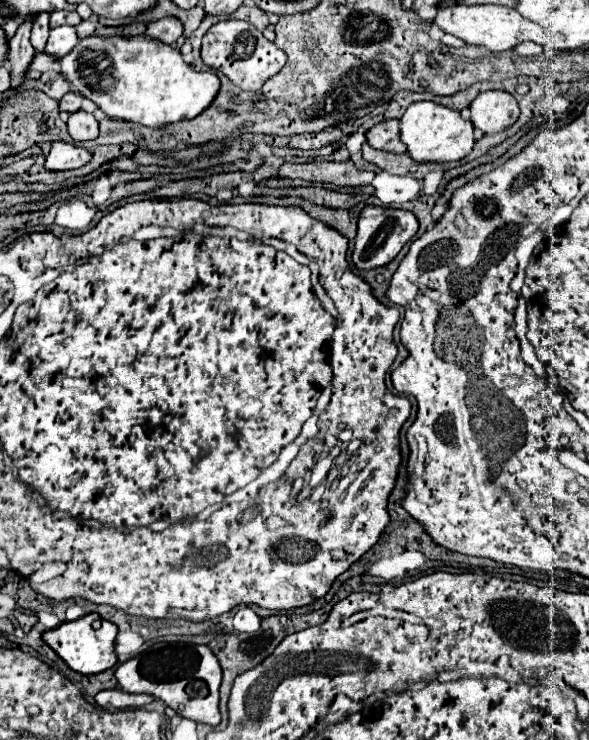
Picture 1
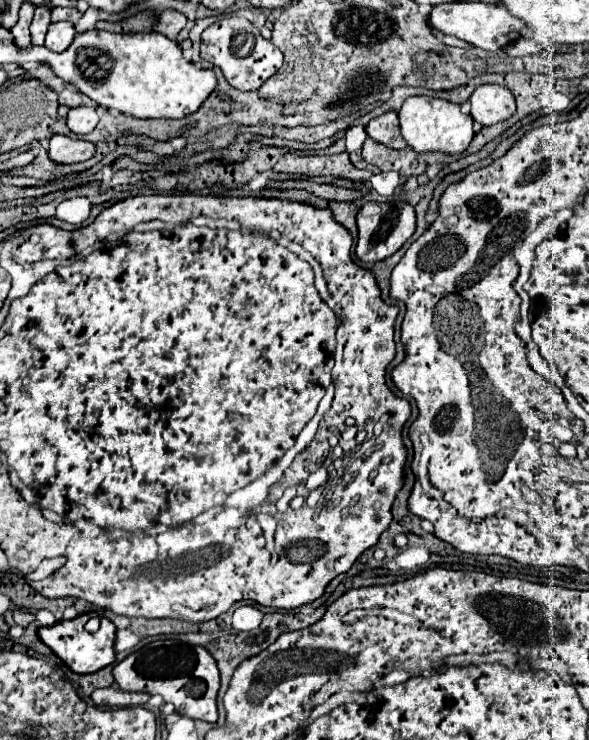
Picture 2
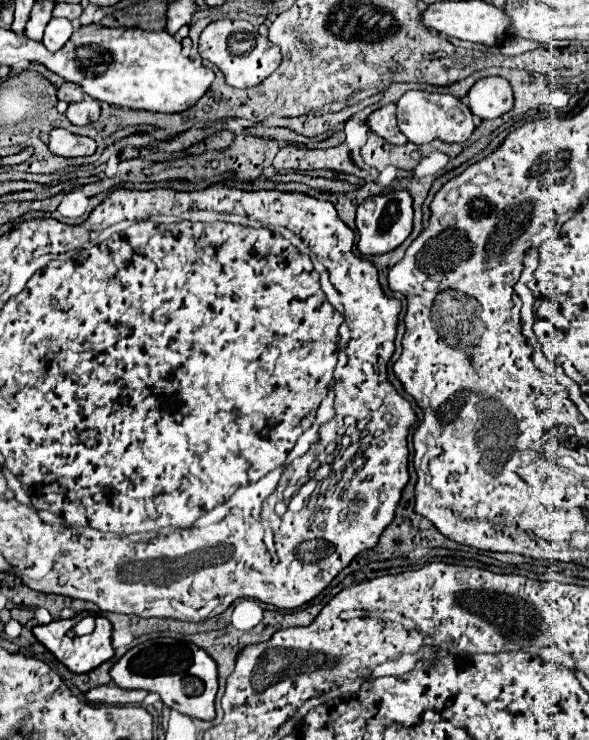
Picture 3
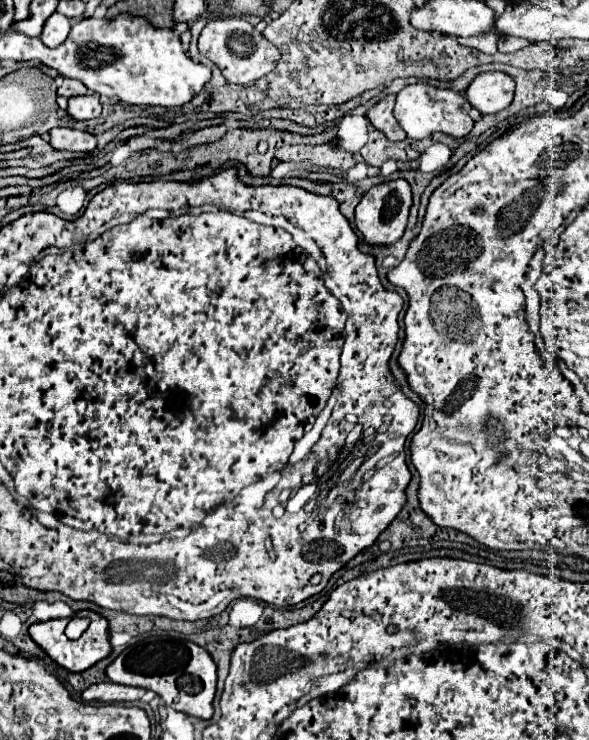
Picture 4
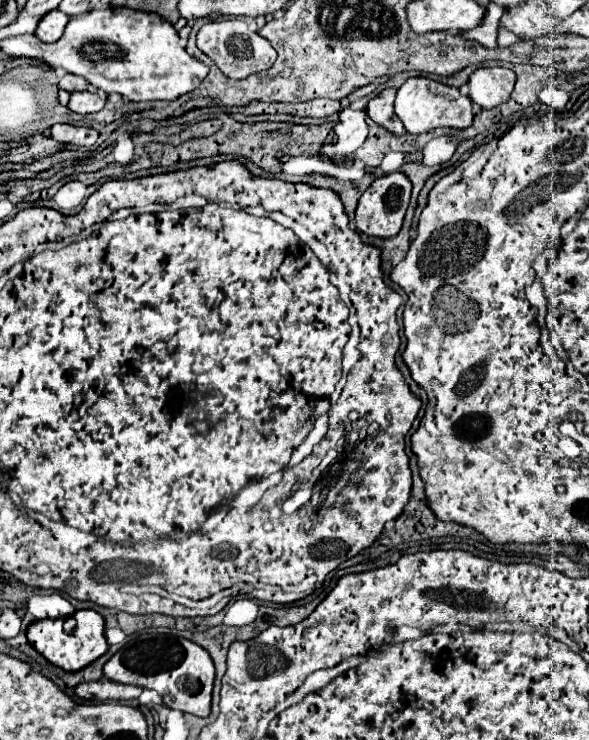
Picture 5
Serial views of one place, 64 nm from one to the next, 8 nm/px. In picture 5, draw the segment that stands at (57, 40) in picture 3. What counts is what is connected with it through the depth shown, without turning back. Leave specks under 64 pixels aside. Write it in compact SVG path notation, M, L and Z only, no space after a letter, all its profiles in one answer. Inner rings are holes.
M52 10L52 12L48 12L42 20L40 20L40 24L38 24L38 30L36 30L36 36L42 40L42 42L56 42L56 40L60 40L60 36L64 34L64 28L66 28L66 24L68 24L68 16L64 14L64 12L60 12L60 10Z

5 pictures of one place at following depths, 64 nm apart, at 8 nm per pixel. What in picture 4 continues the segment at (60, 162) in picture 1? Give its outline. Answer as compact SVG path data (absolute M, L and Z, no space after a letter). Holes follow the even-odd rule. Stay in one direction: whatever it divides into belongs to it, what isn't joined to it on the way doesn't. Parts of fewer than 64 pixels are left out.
M52 128L50 146L56 150L70 150L70 152L94 152L96 136L70 128Z

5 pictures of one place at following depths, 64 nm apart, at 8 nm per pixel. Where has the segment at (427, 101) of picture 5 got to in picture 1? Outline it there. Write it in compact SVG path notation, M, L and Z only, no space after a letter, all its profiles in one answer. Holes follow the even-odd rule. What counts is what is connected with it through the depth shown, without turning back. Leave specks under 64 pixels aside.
M414 102L400 118L400 130L402 142L406 144L410 158L416 162L458 162L466 158L474 146L472 122L464 122L460 112L438 106L434 102Z

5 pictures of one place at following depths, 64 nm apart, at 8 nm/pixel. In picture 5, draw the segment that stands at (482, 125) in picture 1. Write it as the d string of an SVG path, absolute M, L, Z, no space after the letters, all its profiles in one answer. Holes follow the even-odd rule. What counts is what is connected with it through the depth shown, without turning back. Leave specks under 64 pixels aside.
M478 68L470 76L470 98L484 110L492 110L504 102L508 102L514 90L514 72L508 68Z

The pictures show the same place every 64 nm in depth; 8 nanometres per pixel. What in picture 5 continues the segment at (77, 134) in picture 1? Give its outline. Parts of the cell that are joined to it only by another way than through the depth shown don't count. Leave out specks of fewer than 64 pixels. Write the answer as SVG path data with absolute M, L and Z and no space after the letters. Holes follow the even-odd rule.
M72 92L68 108L76 114L94 114L98 110L102 110L104 100L100 98L100 94L96 92Z

